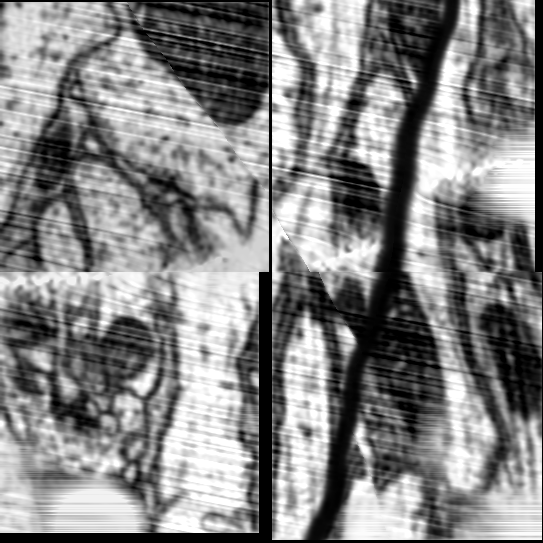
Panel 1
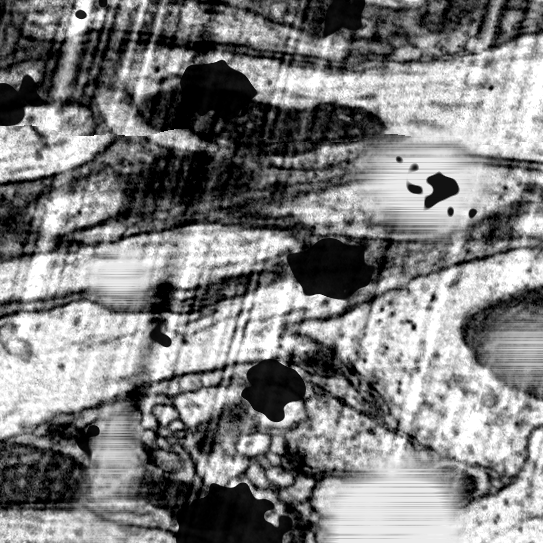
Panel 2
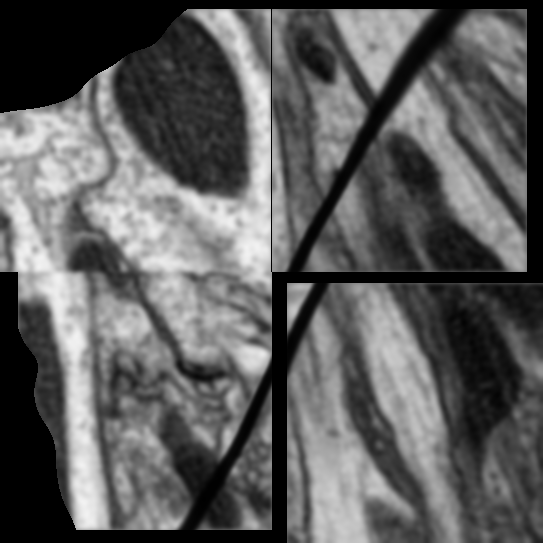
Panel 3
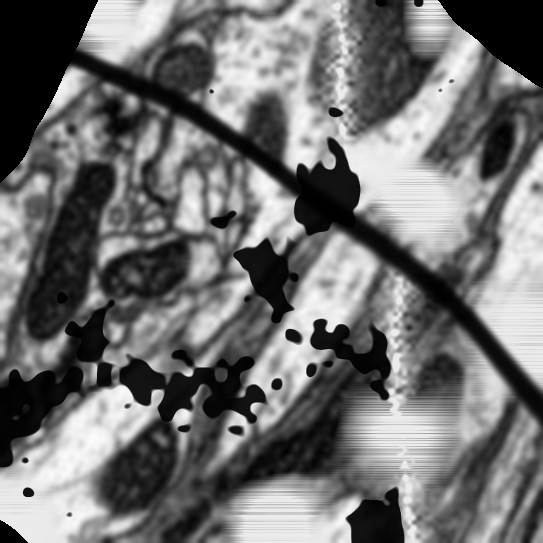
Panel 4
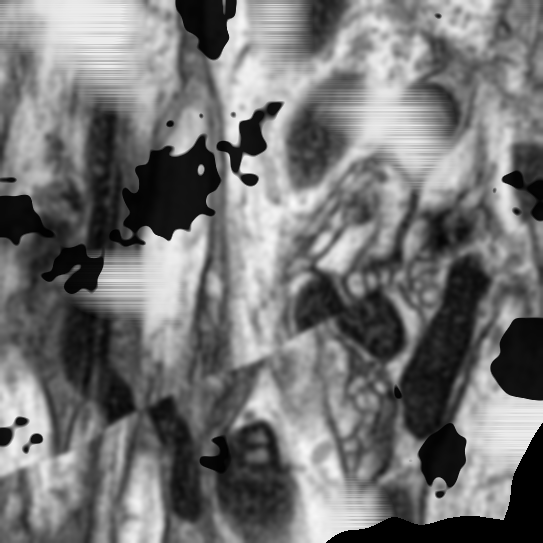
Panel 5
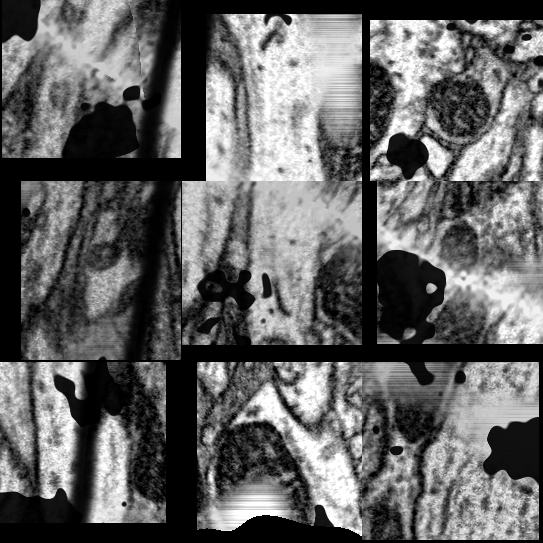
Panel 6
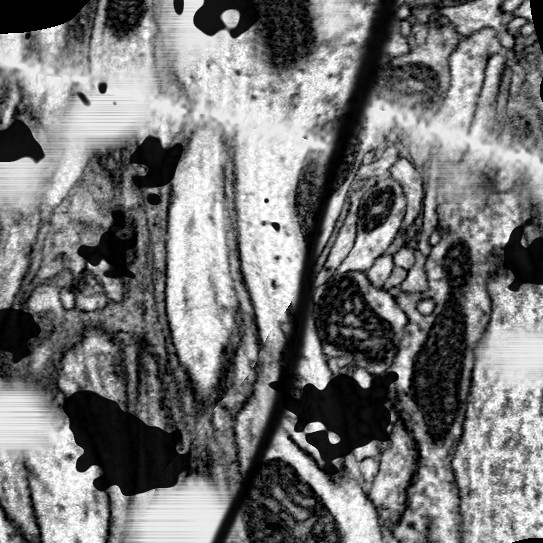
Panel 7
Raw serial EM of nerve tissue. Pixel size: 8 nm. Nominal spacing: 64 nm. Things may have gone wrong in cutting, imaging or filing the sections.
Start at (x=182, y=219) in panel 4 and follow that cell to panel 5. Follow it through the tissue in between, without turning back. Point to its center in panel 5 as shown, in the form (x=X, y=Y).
(x=362, y=219)

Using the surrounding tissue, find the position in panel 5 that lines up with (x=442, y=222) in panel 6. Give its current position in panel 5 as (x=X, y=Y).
(x=414, y=262)

